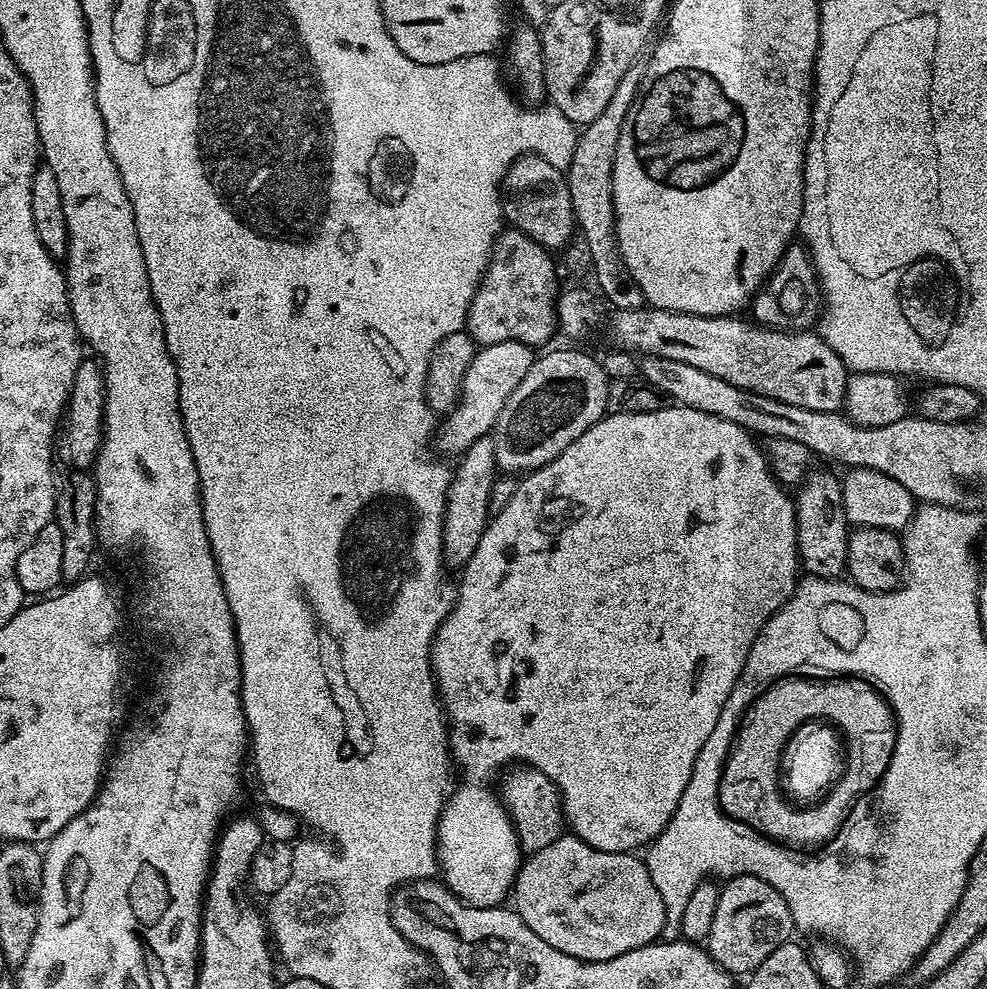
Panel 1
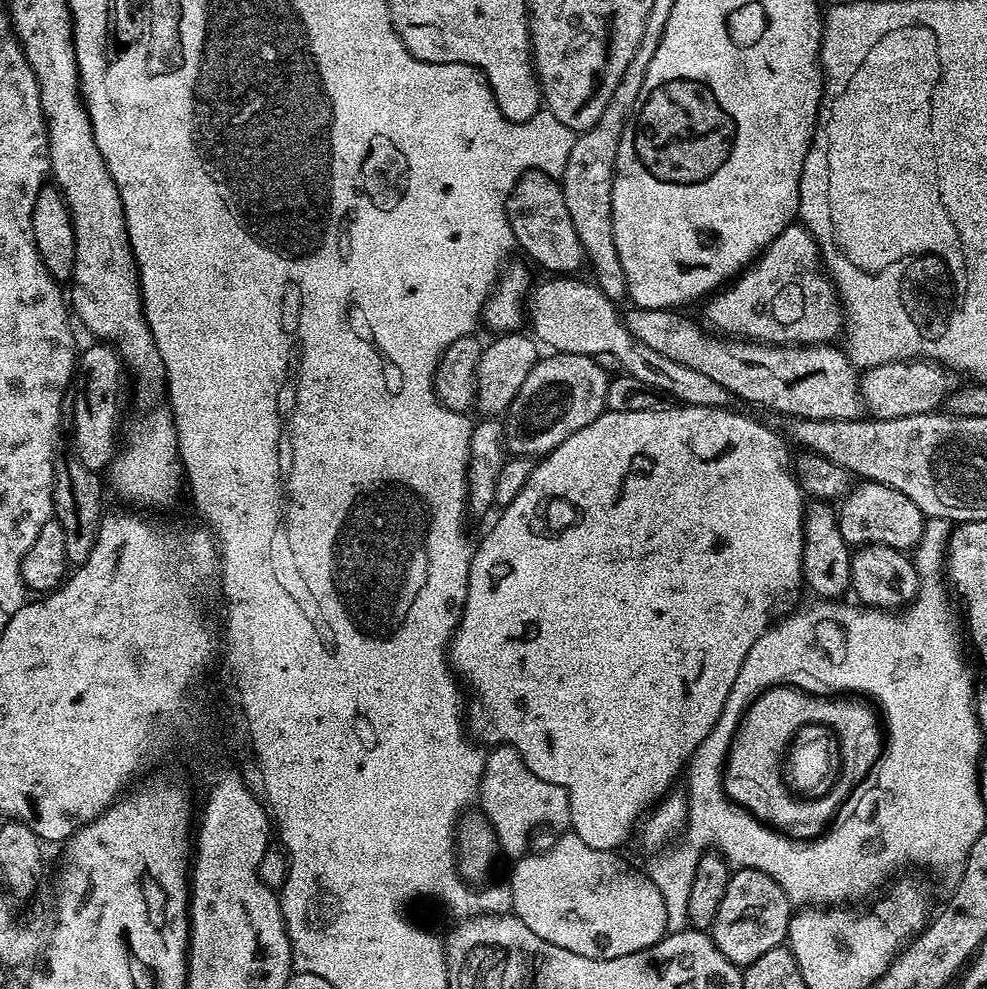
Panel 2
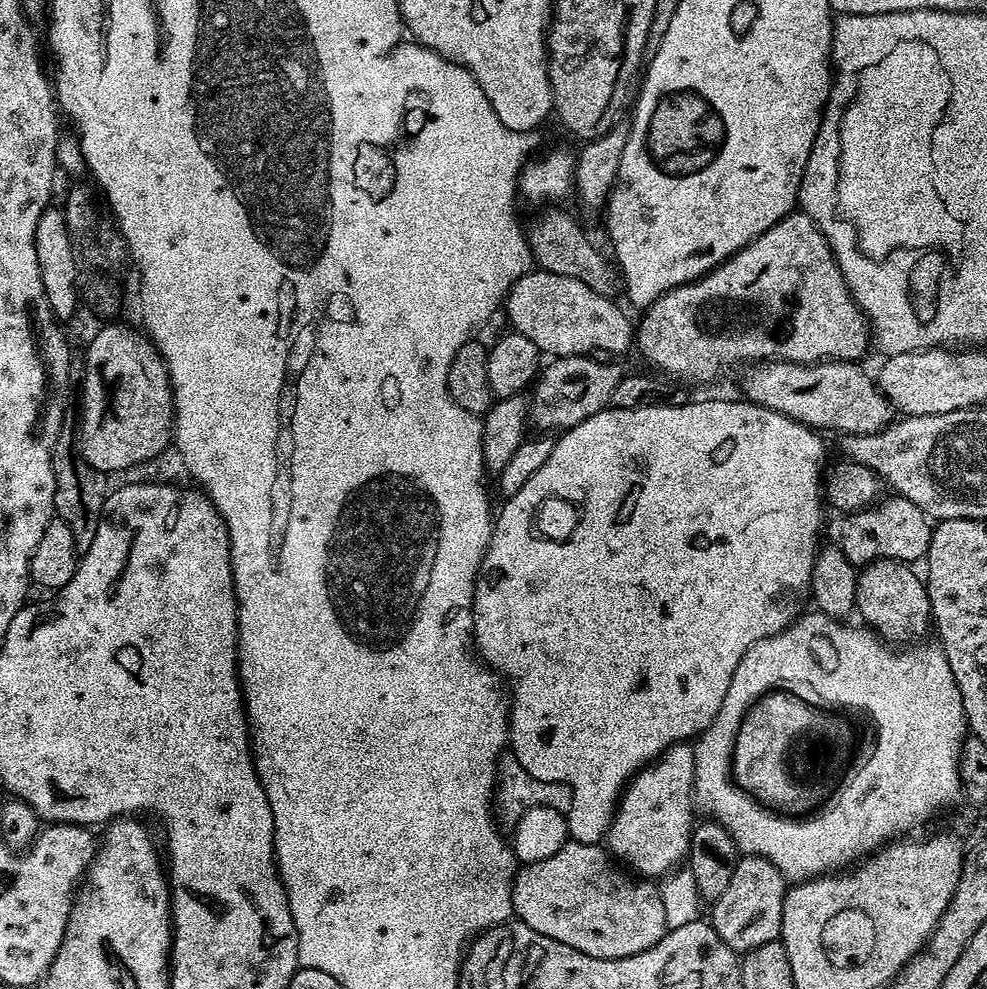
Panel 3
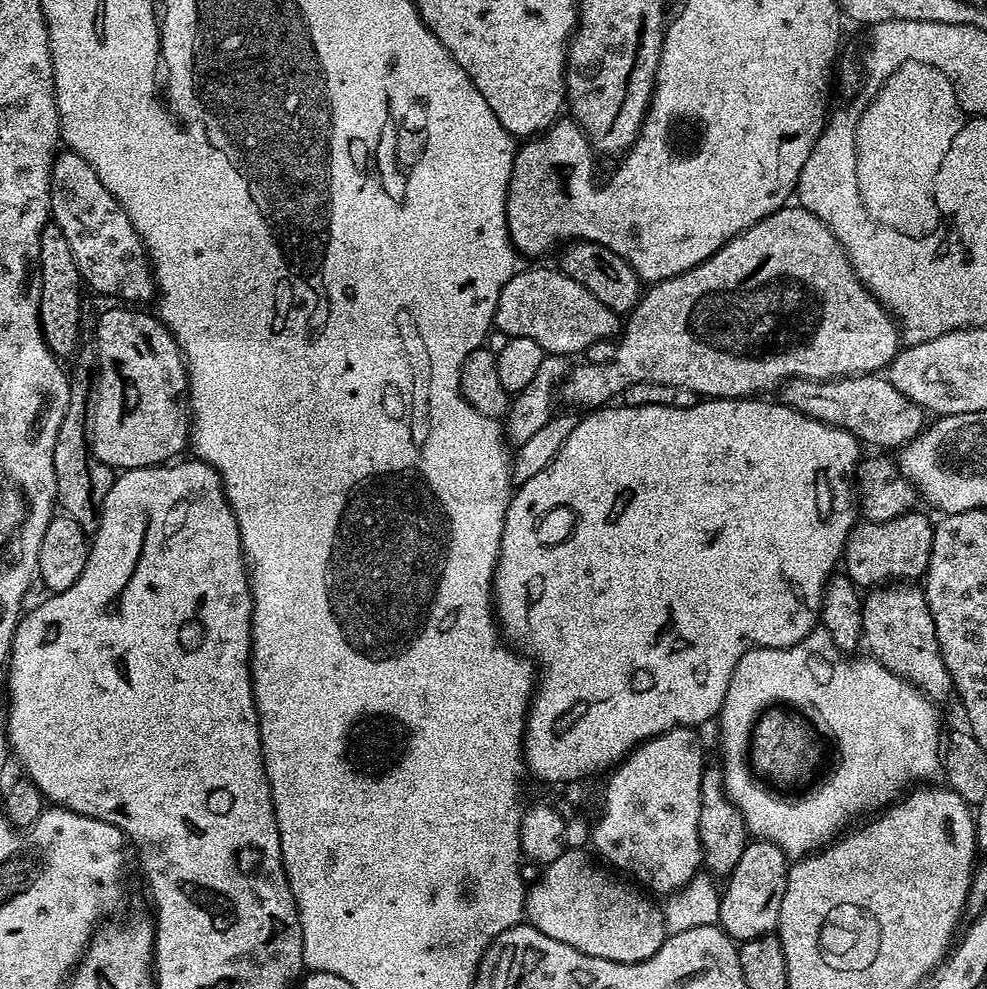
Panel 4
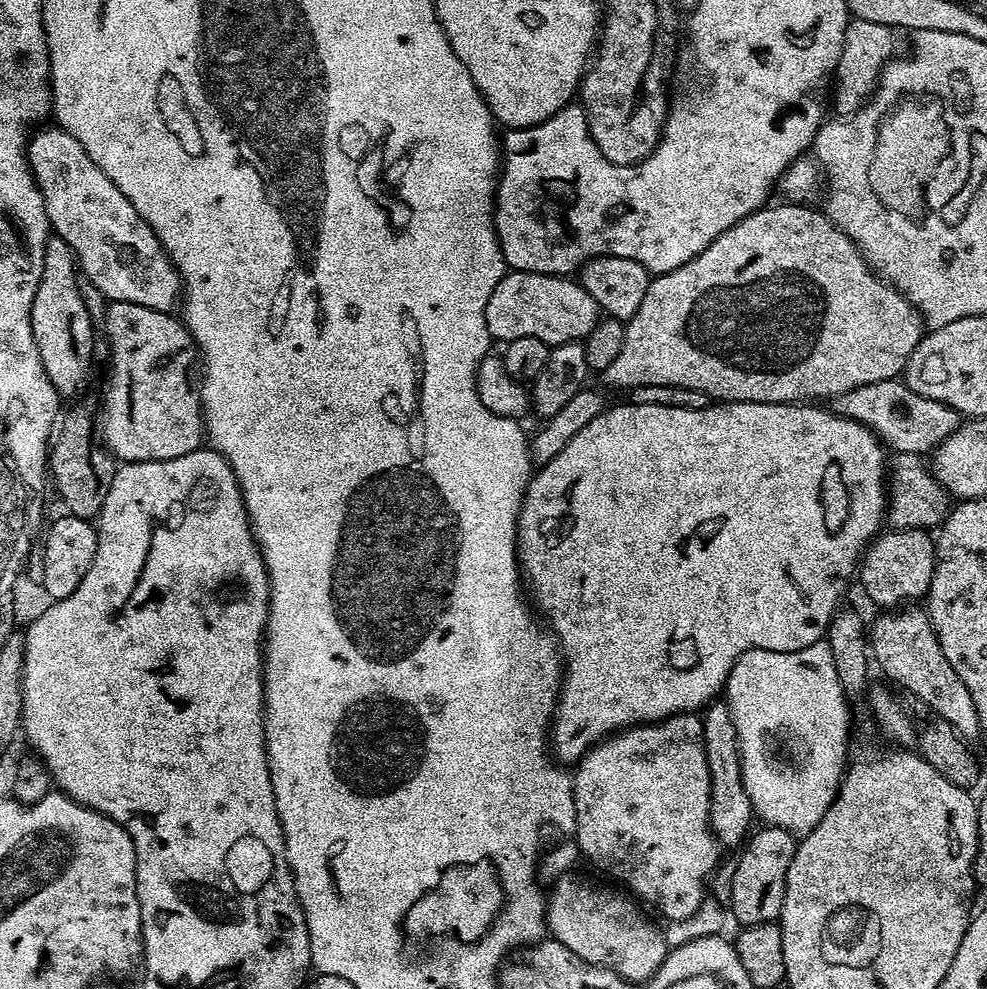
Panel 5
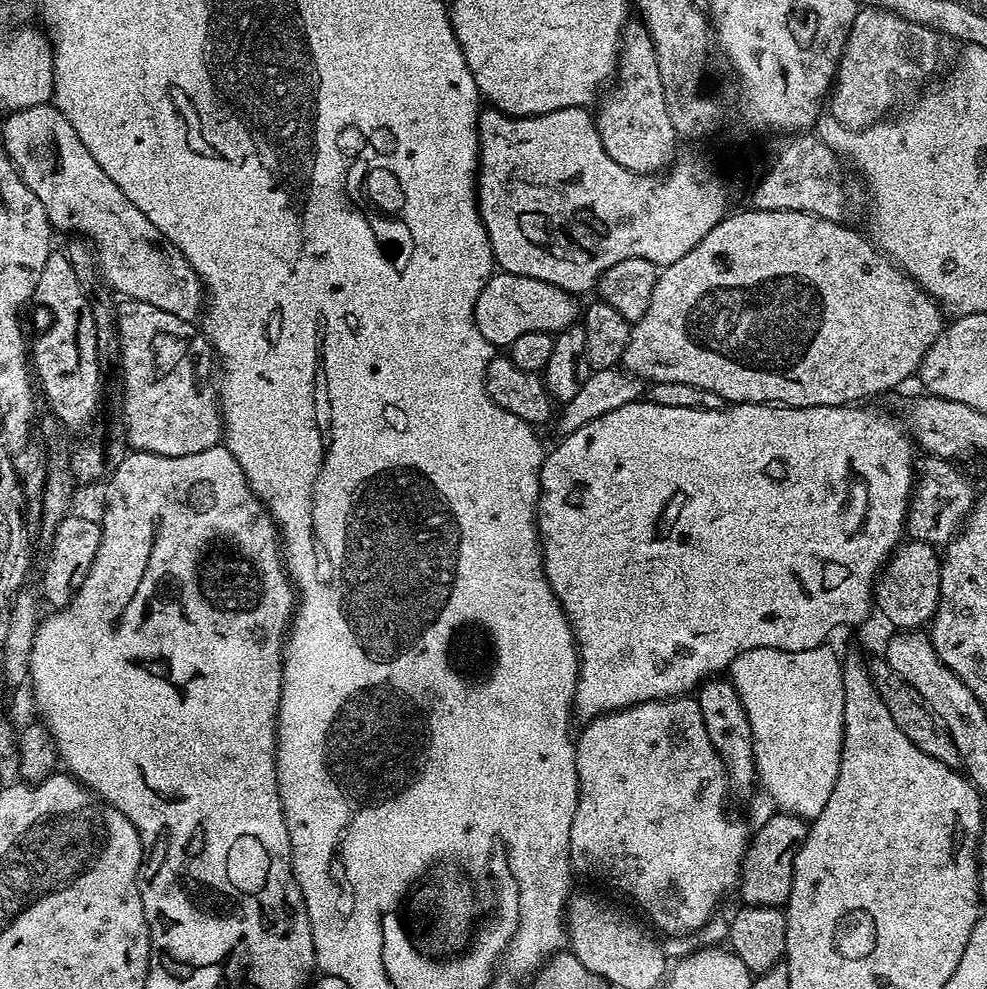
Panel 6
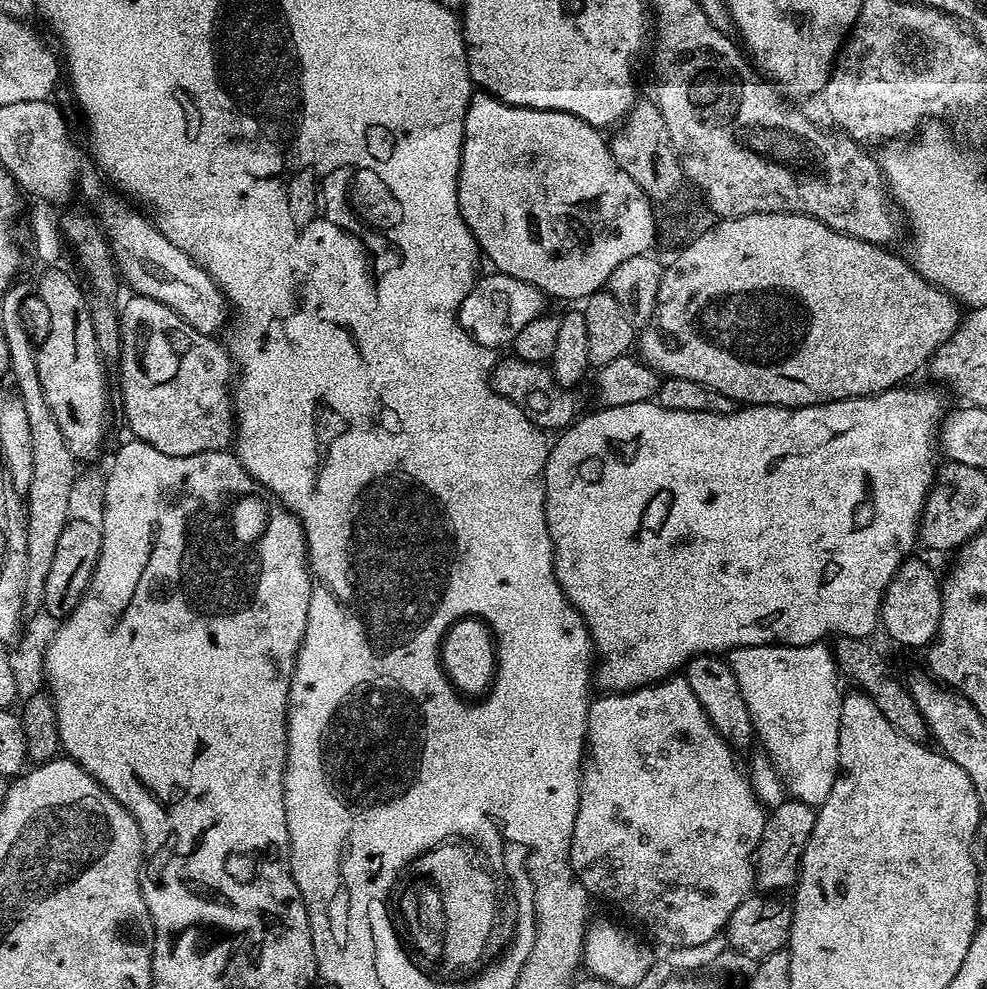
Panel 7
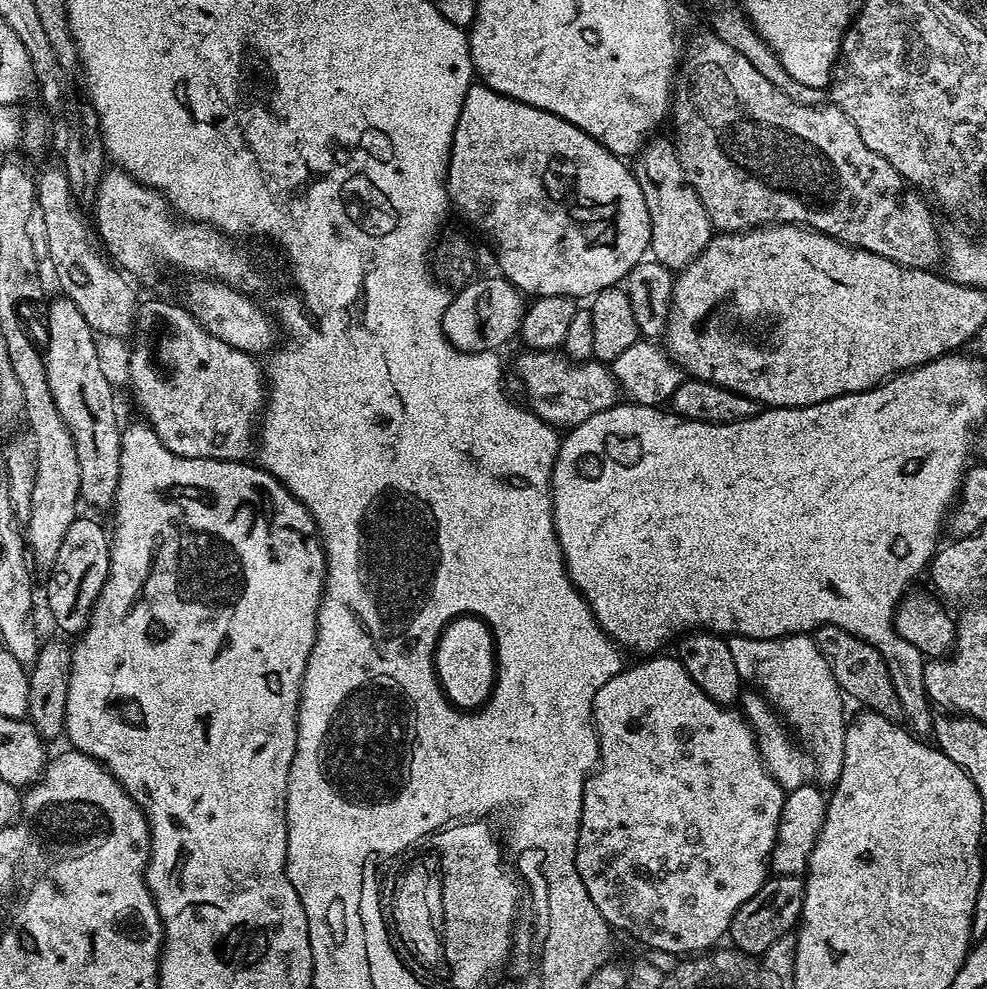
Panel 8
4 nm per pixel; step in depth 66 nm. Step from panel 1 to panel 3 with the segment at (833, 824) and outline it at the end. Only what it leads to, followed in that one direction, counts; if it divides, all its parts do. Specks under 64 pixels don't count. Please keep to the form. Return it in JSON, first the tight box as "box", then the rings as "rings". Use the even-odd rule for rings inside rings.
{"box":[734,690,821,812],"rings":[[[783,690],[767,692],[755,700],[737,734],[739,744],[734,770],[736,776],[740,776],[740,784],[744,784],[744,788],[752,788],[756,796],[764,796],[764,800],[768,800],[768,804],[776,804],[776,808],[788,808],[788,812],[803,810],[813,804],[818,797],[806,790],[799,775],[796,777],[792,773],[795,771],[787,762],[785,748],[788,748],[788,740],[792,739],[795,731],[809,728],[812,722],[821,718],[821,713],[811,704]]]}

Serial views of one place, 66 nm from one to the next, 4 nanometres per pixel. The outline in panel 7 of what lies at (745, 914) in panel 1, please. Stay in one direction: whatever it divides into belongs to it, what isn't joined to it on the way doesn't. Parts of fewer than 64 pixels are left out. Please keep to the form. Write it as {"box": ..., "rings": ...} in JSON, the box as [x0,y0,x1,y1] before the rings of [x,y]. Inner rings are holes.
{"box":[756,798,817,894],"rings":[[[795,798],[784,801],[767,813],[764,822],[764,833],[756,851],[756,888],[768,894],[776,894],[779,888],[791,889],[800,874],[800,859],[806,850],[806,842],[810,842],[810,834],[814,830],[817,809],[811,804]]]}

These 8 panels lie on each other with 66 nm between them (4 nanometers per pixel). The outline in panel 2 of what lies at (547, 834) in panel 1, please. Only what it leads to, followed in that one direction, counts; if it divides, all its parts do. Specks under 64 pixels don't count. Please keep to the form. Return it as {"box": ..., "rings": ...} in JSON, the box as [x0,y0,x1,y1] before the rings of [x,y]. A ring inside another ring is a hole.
{"box":[478,743,572,860],"rings":[[[505,743],[497,745],[496,749],[492,752],[490,750],[485,757],[478,804],[479,807],[482,806],[481,811],[496,835],[499,851],[510,857],[510,860],[517,860],[528,854],[534,835],[540,830],[538,828],[553,825],[560,828],[556,830],[564,830],[571,825],[572,820],[572,803],[569,800],[569,792],[566,788],[534,774],[517,748]]]}

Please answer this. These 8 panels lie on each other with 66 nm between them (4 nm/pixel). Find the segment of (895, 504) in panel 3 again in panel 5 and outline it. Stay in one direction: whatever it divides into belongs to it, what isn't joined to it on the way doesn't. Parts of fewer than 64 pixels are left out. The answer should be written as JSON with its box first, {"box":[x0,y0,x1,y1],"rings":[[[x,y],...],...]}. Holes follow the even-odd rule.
{"box":[858,529,936,610],"rings":[[[925,529],[884,530],[868,545],[858,565],[858,584],[860,580],[865,594],[880,610],[896,610],[927,597],[935,565],[936,541]]]}

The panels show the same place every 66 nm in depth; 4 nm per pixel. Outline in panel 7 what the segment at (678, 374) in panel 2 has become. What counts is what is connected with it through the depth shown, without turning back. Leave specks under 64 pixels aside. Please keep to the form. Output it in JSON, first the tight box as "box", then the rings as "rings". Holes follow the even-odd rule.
{"box":[458,271,546,350],"rings":[[[493,271],[492,276],[477,279],[476,285],[466,294],[462,302],[458,319],[460,324],[479,344],[487,348],[500,350],[500,347],[511,345],[514,337],[526,326],[526,322],[534,322],[534,318],[545,315],[546,297],[532,284],[522,282],[518,278],[503,276]]]}

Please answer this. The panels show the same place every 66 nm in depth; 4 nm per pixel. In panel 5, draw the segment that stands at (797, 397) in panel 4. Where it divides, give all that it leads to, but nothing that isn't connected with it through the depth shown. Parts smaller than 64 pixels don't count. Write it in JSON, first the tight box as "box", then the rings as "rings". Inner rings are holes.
{"box":[834,378,962,456],"rings":[[[900,378],[886,382],[870,382],[870,386],[858,386],[835,397],[834,411],[854,422],[865,424],[881,444],[893,453],[909,452],[915,456],[935,452],[936,447],[946,438],[950,438],[950,434],[954,434],[954,430],[962,423],[959,412],[942,402],[934,402],[934,398],[926,398],[910,390]]]}

